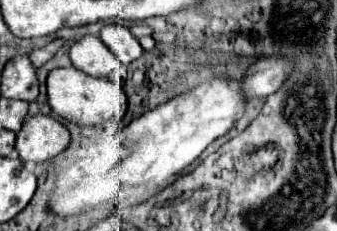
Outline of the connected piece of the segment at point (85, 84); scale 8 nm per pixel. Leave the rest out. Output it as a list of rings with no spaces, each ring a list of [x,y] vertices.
[[[75,67],[55,69],[49,73],[47,101],[61,119],[77,125],[99,125],[111,119],[121,121],[127,111],[127,95],[117,81],[111,81],[107,77],[91,77]]]

